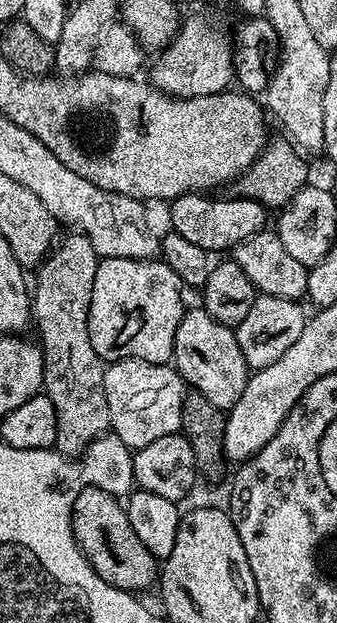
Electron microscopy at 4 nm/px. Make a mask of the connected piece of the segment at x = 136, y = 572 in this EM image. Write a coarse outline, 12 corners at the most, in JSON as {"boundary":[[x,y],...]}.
{"boundary":[[82,487],[76,542],[104,582],[141,593],[159,561],[123,501]]}

